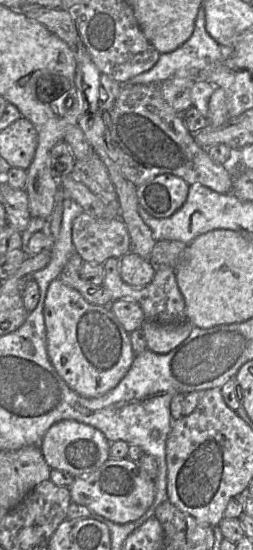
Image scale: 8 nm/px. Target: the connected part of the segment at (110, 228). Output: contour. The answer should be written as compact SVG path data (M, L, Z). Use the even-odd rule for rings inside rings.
M86 212L77 216L72 225L72 242L84 262L103 264L108 258L120 259L130 252L130 236L122 219L94 217Z

